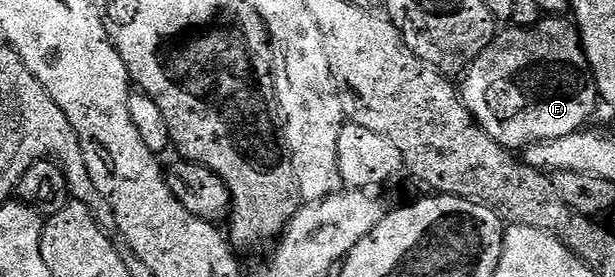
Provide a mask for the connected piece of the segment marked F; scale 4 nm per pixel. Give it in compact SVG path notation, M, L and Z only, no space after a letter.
M543 18L534 28L513 26L510 29L510 32L498 31L469 65L463 76L465 85L462 83L459 88L461 99L477 119L478 126L496 144L510 150L524 150L532 144L582 131L588 125L585 123L596 114L597 104L599 108L599 93L576 23L569 18Z

